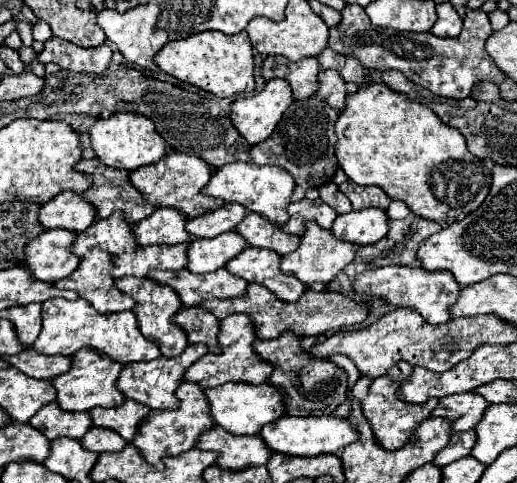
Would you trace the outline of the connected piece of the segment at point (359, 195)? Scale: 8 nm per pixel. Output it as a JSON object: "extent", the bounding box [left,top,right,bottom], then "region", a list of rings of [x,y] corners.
{"extent":[339,179,391,209],"region":[[[347,179],[345,183],[339,185],[339,189],[349,197],[349,201],[353,203],[353,209],[367,209],[367,207],[387,209],[391,203],[391,199],[379,187],[361,187]]]}

